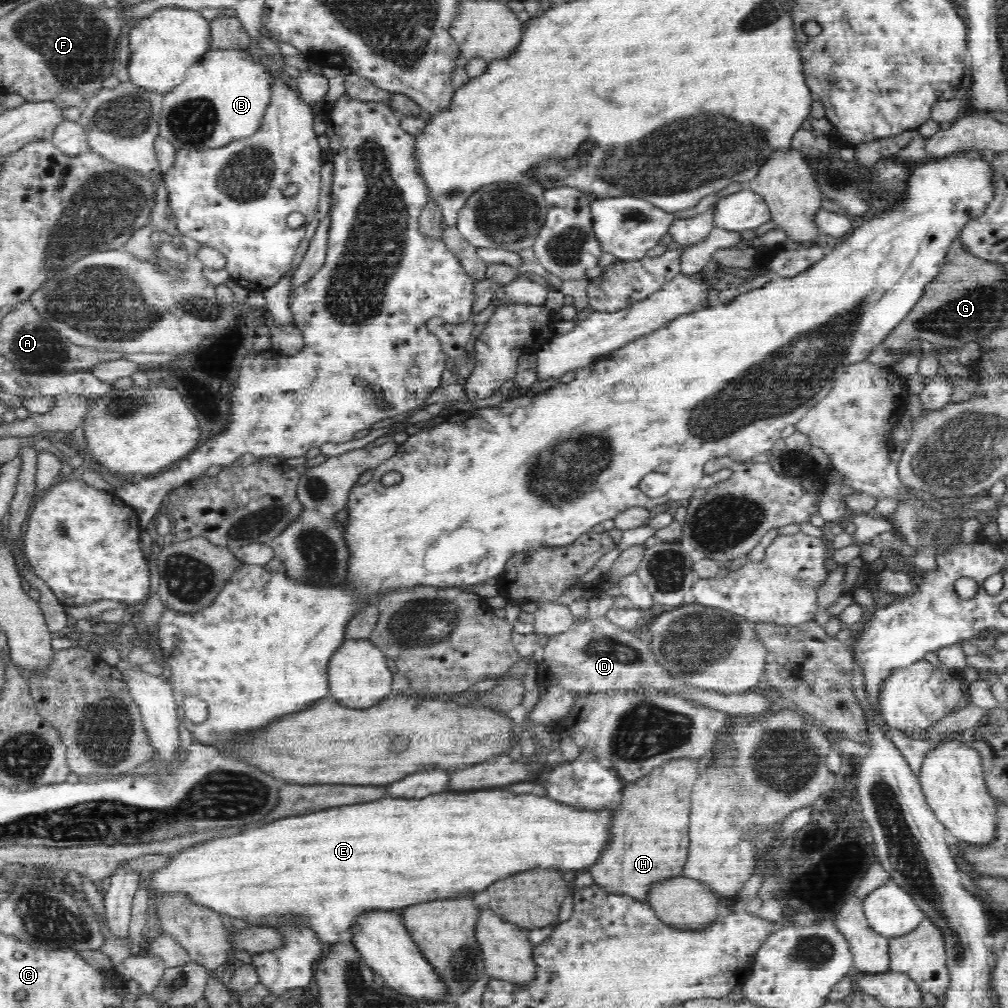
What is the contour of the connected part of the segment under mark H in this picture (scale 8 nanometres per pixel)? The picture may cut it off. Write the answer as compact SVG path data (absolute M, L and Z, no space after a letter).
M668 762L666 766L660 766L658 770L653 770L652 773L640 780L635 781L634 783L626 783L624 790L622 790L622 797L619 800L617 812L613 814L613 824L612 824L612 840L609 844L605 846L605 852L602 853L601 858L598 858L598 862L590 867L589 872L592 875L594 884L598 885L599 888L602 888L603 892L616 893L620 895L626 895L627 897L634 897L636 901L648 902L648 892L652 890L654 884L657 884L658 881L666 881L669 878L674 878L682 875L683 865L686 863L688 855L688 846L690 840L689 836L686 834L688 832L688 816L690 816L690 802L680 802L684 798L688 798L692 794L692 786L698 778L698 762Z

